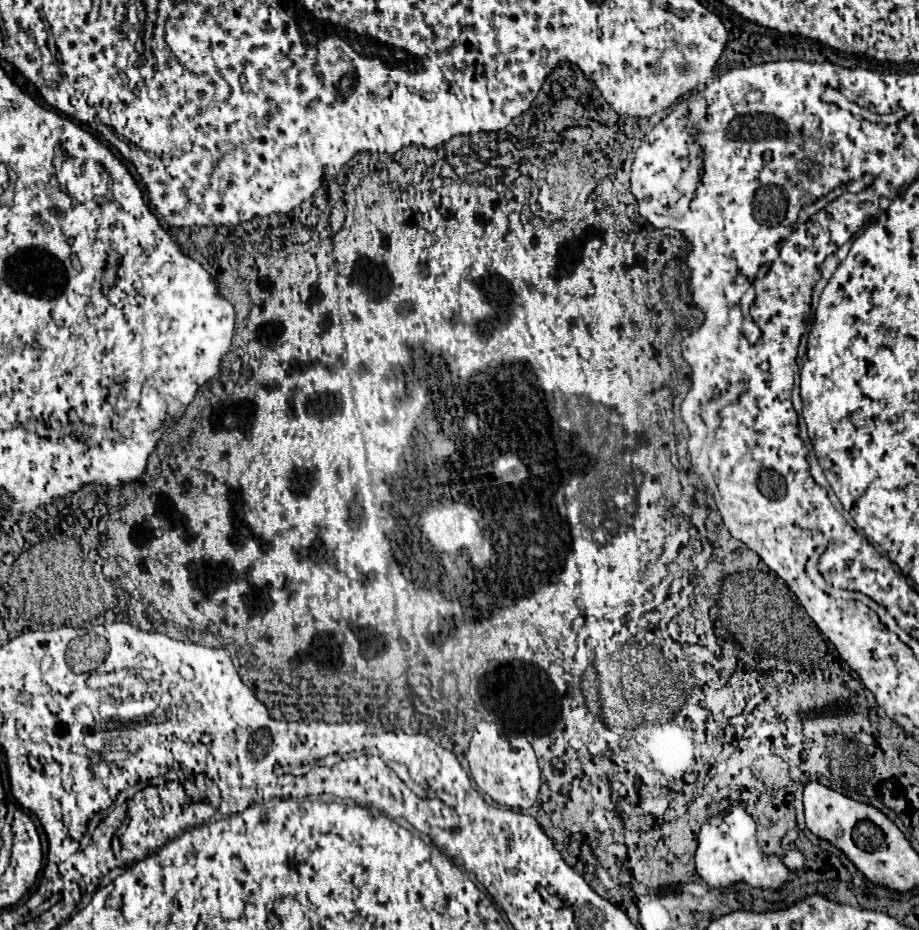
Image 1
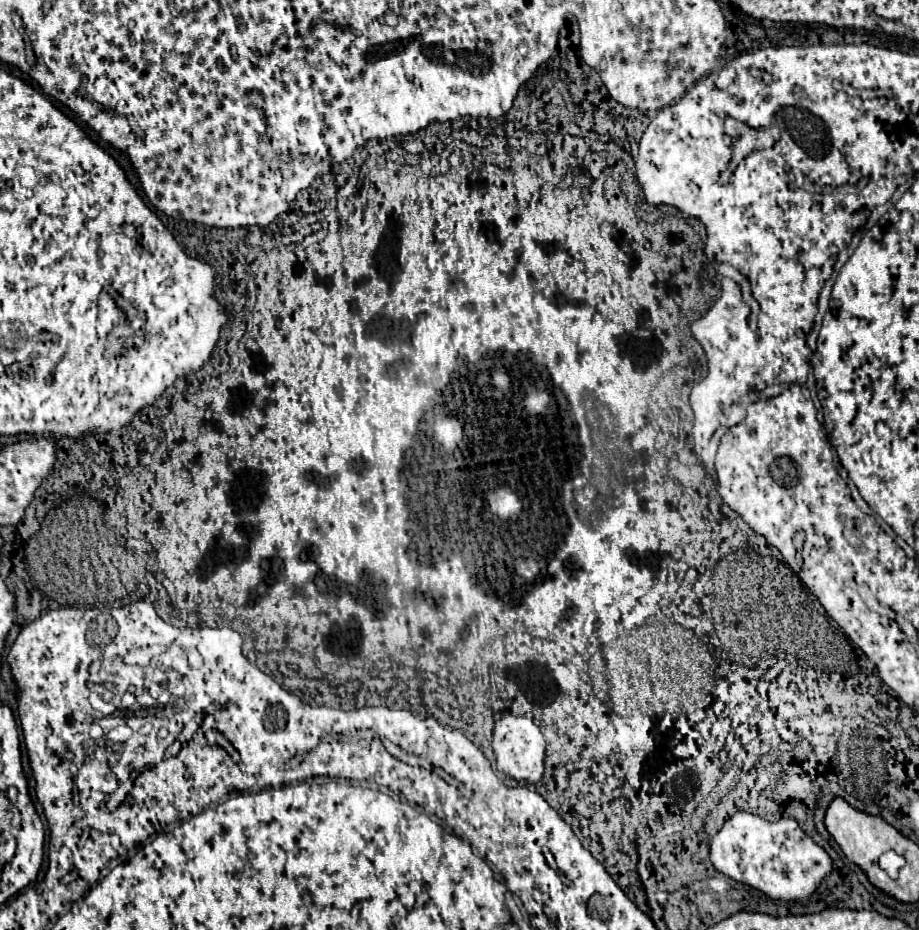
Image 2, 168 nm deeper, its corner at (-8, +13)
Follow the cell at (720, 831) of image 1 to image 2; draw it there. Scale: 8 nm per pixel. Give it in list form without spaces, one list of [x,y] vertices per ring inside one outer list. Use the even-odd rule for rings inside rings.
[[[736,813],[724,823],[710,843],[710,861],[726,877],[778,901],[806,901],[832,873],[830,855],[802,831],[798,821],[770,823],[750,813]]]

